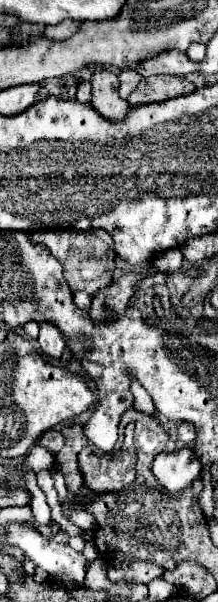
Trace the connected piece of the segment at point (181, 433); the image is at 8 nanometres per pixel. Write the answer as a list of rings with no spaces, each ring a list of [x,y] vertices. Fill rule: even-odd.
[[[180,423],[180,427],[178,427],[178,441],[184,443],[184,445],[188,445],[188,443],[192,443],[194,439],[196,439],[196,429],[194,429],[194,425],[190,425],[190,423]]]

